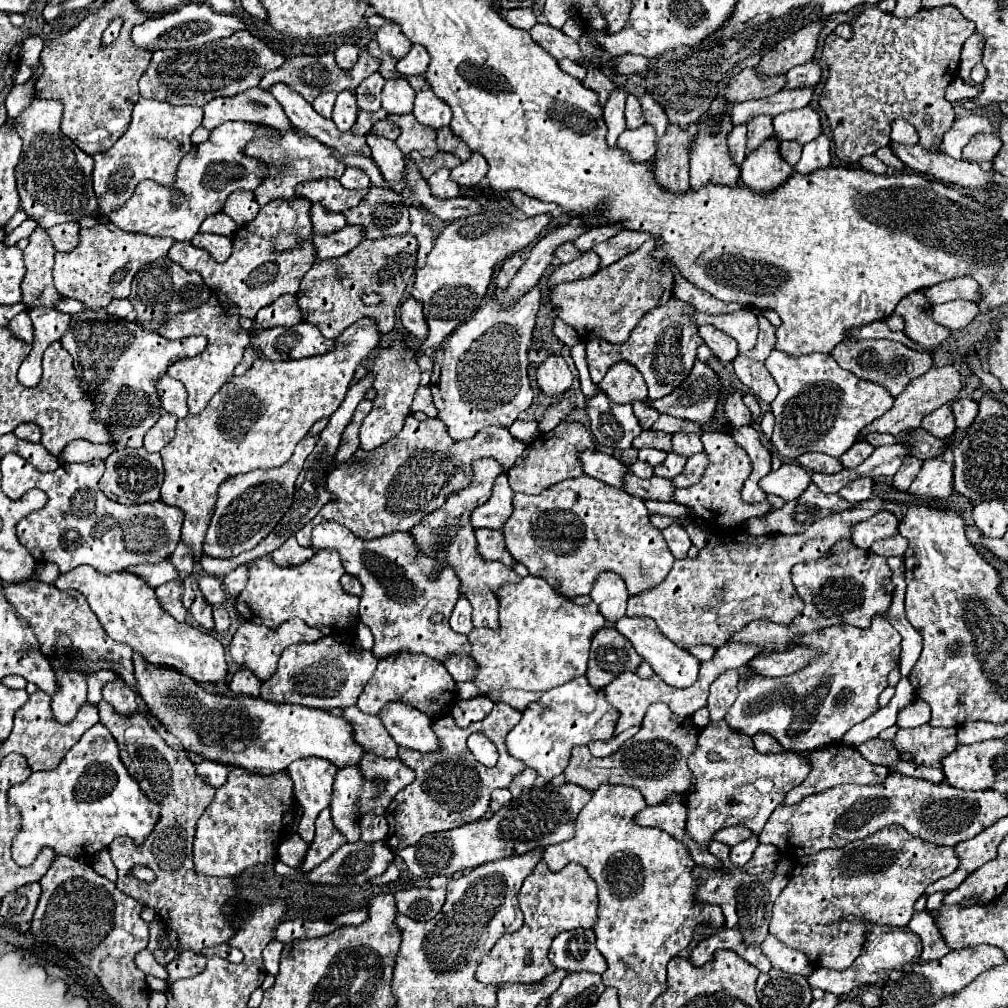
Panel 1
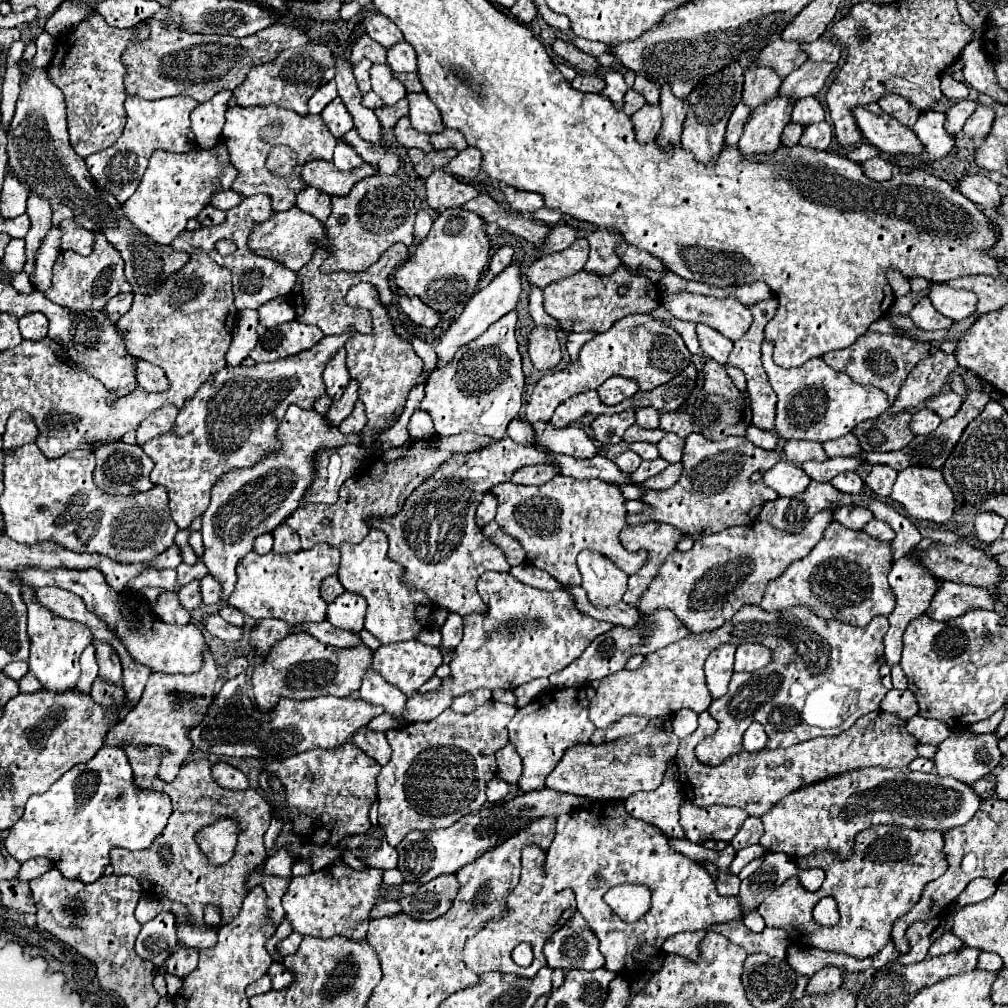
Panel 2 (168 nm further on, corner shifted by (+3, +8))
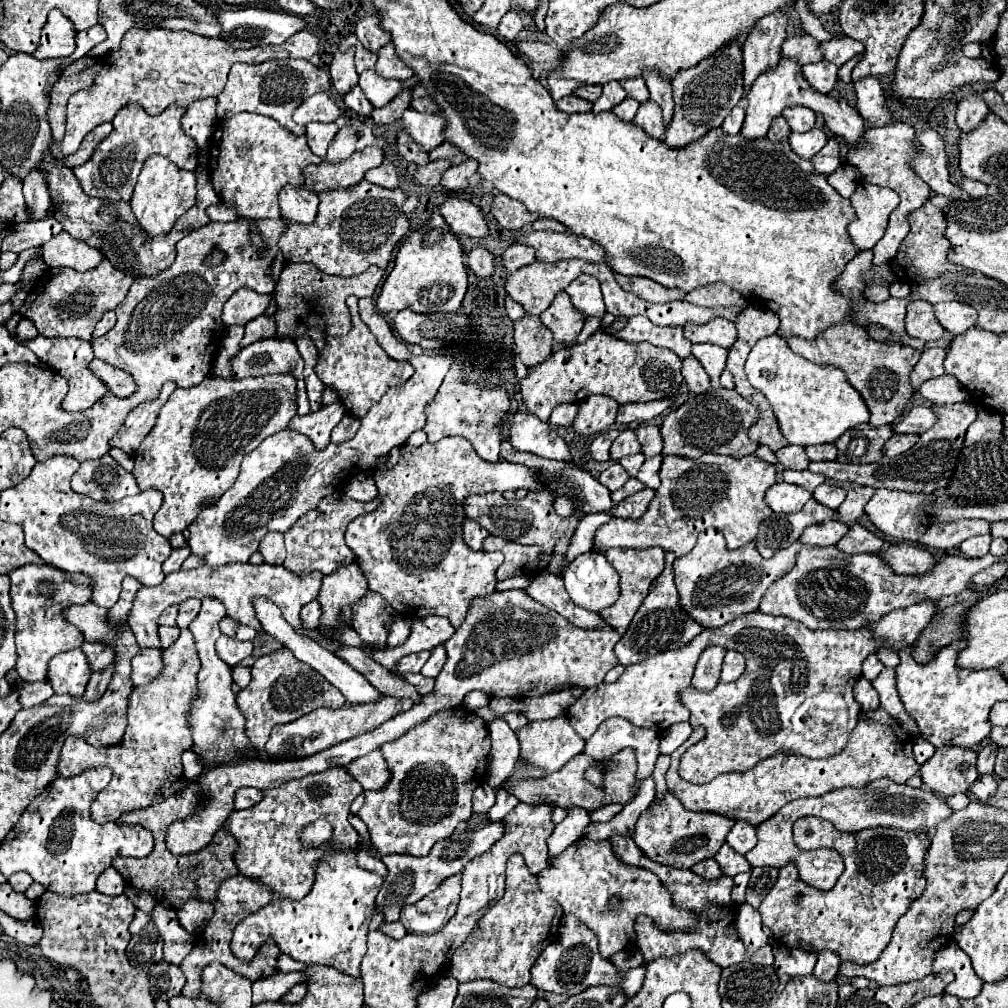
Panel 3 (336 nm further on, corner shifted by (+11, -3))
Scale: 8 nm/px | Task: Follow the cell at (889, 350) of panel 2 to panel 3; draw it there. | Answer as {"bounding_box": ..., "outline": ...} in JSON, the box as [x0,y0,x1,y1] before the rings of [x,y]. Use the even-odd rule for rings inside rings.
{"bounding_box":[788,323,920,425],"outline":[[[840,323],[836,327],[828,327],[816,339],[788,339],[788,345],[794,353],[818,363],[818,365],[834,365],[840,367],[850,385],[862,395],[868,411],[870,411],[870,425],[890,425],[894,423],[910,403],[914,393],[908,375],[912,373],[914,365],[920,359],[920,351],[912,347],[904,347],[898,343],[884,343],[872,339],[864,327],[854,323]]]}

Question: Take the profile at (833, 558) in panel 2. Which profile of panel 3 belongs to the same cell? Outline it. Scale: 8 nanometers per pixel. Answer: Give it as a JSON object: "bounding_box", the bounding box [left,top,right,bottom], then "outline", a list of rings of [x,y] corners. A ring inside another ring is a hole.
{"bounding_box":[758,545,998,629],"outline":[[[836,545],[804,547],[798,553],[796,565],[792,567],[792,571],[788,571],[782,579],[778,579],[776,583],[772,583],[768,587],[768,591],[764,593],[764,597],[760,601],[758,611],[768,613],[768,615],[782,615],[782,617],[802,621],[808,629],[860,629],[866,623],[878,621],[882,615],[886,615],[892,609],[902,609],[902,607],[922,603],[922,601],[928,601],[928,599],[938,601],[944,595],[962,593],[968,587],[968,581],[972,581],[972,575],[986,569],[994,561],[998,561],[998,559],[992,557],[990,553],[982,559],[966,559],[966,557],[960,557],[960,555],[942,555],[938,559],[936,567],[932,567],[932,571],[928,571],[924,575],[896,575],[896,573],[890,571],[890,567],[886,567],[872,553],[848,555],[848,553],[836,551]]]}

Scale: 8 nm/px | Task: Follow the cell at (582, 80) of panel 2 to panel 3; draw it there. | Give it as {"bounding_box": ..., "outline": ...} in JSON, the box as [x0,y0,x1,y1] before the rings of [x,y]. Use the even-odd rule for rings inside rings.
{"bounding_box":[556,95,592,113],"outline":[[[566,95],[564,99],[556,101],[556,107],[564,113],[584,113],[584,111],[592,111],[592,103],[586,99],[580,99],[576,95]]]}

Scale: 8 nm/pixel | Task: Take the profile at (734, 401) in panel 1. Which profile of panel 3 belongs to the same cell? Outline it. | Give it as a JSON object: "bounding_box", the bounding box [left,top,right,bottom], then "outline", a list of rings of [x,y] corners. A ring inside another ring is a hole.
{"bounding_box":[682,355,712,395],"outline":[[[688,355],[682,361],[682,375],[684,375],[684,381],[686,381],[690,393],[694,393],[694,395],[700,395],[700,393],[712,389],[708,373],[704,371],[704,367],[700,365],[700,361],[694,355]]]}

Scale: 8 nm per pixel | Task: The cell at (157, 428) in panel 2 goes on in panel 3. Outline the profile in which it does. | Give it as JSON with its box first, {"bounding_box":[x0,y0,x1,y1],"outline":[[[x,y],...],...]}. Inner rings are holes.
{"bounding_box":[110,381,176,455],"outline":[[[168,381],[162,387],[162,391],[160,391],[160,395],[156,399],[152,399],[148,403],[140,403],[136,409],[132,409],[130,415],[126,417],[122,429],[112,437],[110,447],[118,447],[124,453],[134,455],[136,449],[140,447],[140,443],[144,441],[144,437],[152,431],[162,405],[168,401],[168,397],[170,397],[170,393],[174,389],[176,389],[176,385],[172,381]]]}

